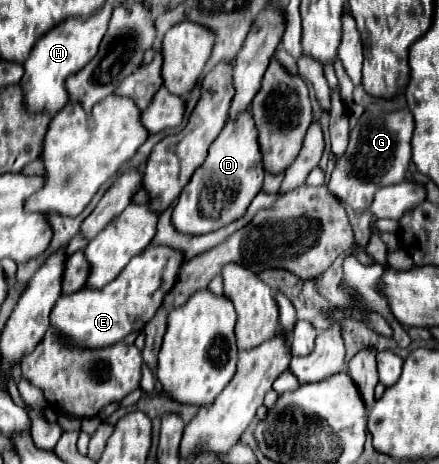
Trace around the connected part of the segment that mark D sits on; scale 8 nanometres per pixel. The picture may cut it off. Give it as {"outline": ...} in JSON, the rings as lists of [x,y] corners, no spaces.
{"outline":[[[250,112],[228,120],[220,136],[210,146],[206,162],[194,172],[192,180],[182,190],[172,210],[172,224],[178,232],[198,236],[228,226],[232,220],[244,216],[252,198],[262,190],[264,168],[256,140],[256,126]]]}

